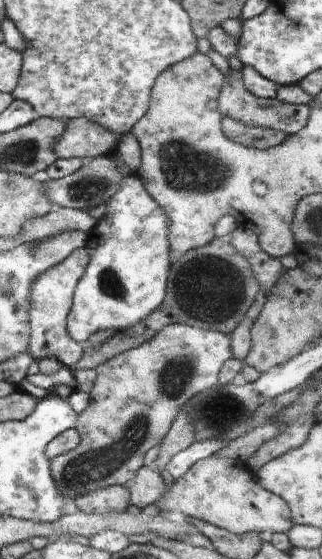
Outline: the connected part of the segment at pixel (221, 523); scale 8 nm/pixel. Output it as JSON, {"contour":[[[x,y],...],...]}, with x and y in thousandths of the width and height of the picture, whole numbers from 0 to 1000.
{"contour":[[[674,814],[615,823],[581,839],[568,852],[522,859],[512,891],[500,891],[500,898],[481,900],[500,912],[550,912],[550,916],[571,919],[578,927],[599,925],[730,955],[761,955],[780,950],[820,961],[845,953],[891,955],[913,937],[894,900],[870,886],[823,877],[804,857],[792,853],[792,846],[773,839],[758,825],[711,818],[677,818]]]}

